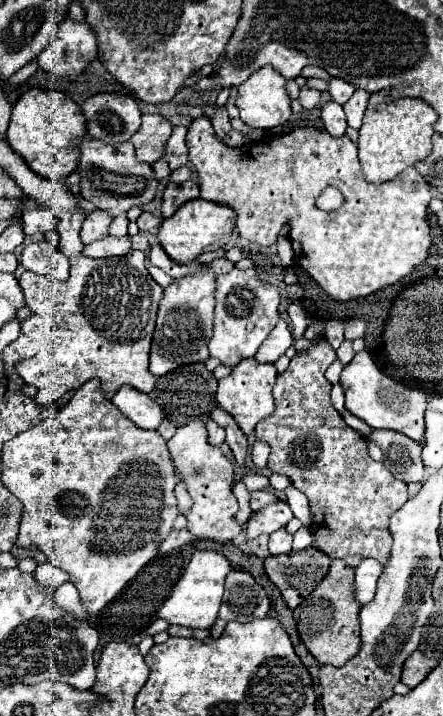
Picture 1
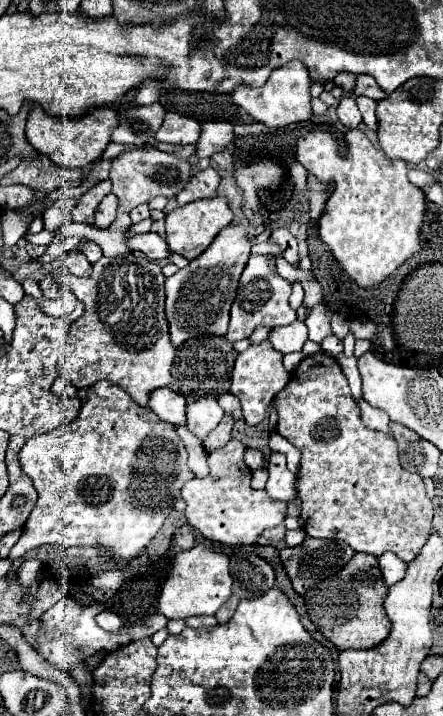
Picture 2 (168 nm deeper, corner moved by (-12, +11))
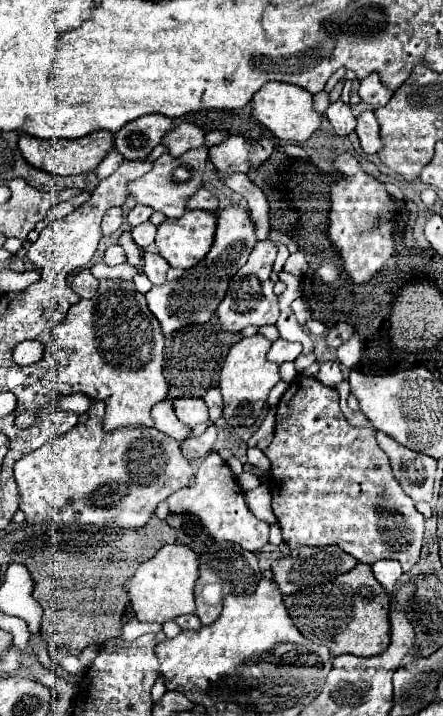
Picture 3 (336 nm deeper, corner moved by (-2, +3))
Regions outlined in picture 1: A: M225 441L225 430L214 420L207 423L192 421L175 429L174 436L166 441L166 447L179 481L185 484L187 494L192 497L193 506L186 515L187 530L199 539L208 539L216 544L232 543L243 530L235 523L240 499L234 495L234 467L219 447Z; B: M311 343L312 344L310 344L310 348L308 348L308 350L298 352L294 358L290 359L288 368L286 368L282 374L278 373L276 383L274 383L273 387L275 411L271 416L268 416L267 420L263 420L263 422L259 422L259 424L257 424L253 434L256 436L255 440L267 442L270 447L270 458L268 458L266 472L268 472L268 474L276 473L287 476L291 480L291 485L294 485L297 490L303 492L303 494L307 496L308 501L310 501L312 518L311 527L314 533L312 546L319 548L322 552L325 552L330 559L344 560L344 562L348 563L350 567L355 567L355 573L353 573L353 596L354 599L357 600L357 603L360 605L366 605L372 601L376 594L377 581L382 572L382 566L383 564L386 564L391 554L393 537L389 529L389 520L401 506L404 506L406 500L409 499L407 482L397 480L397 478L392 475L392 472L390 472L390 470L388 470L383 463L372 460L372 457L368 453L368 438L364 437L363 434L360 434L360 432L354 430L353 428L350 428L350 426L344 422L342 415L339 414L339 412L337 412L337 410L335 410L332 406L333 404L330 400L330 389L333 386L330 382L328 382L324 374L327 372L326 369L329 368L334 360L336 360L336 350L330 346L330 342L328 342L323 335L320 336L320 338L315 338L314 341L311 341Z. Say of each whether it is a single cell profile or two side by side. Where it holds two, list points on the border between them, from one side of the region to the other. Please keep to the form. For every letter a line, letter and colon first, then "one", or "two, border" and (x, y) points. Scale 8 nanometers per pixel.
A: two, border (205, 423), (207, 441), (218, 446)
B: two, border (382, 565), (375, 559), (368, 557), (354, 566)

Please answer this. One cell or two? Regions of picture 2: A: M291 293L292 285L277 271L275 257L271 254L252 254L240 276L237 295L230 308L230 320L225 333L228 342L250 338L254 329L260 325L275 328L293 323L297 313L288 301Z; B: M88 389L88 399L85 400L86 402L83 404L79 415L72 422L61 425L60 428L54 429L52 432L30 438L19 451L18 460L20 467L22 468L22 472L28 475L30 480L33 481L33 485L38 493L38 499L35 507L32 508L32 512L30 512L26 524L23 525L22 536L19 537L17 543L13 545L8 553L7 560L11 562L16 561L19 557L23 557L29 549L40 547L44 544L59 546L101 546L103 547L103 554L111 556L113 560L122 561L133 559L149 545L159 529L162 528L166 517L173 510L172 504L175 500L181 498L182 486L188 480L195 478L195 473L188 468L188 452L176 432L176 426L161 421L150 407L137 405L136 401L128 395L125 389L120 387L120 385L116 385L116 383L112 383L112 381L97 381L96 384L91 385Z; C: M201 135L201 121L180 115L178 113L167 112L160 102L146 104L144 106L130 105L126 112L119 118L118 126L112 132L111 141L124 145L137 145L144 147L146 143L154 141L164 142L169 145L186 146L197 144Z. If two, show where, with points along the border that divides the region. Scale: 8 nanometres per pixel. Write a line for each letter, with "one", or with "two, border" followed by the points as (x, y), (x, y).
A: one
B: one
C: two, border (167, 112), (154, 135), (155, 140)

